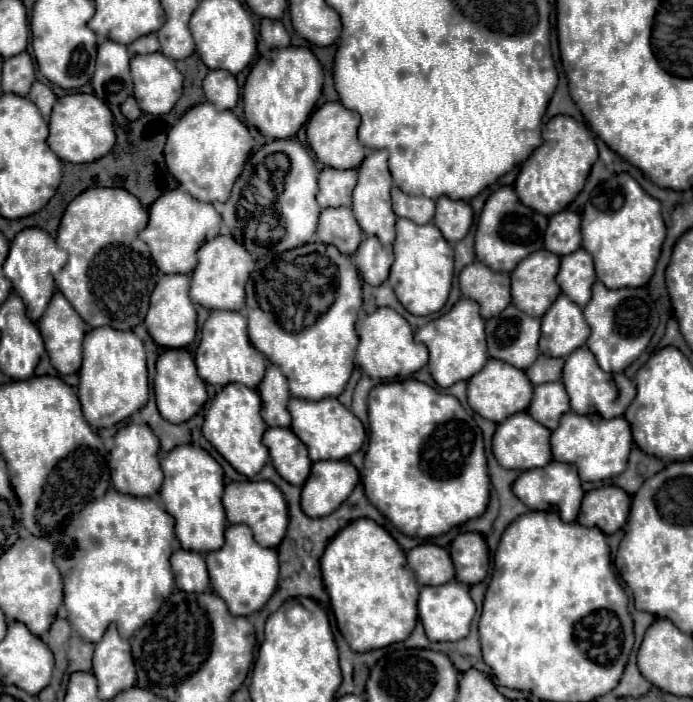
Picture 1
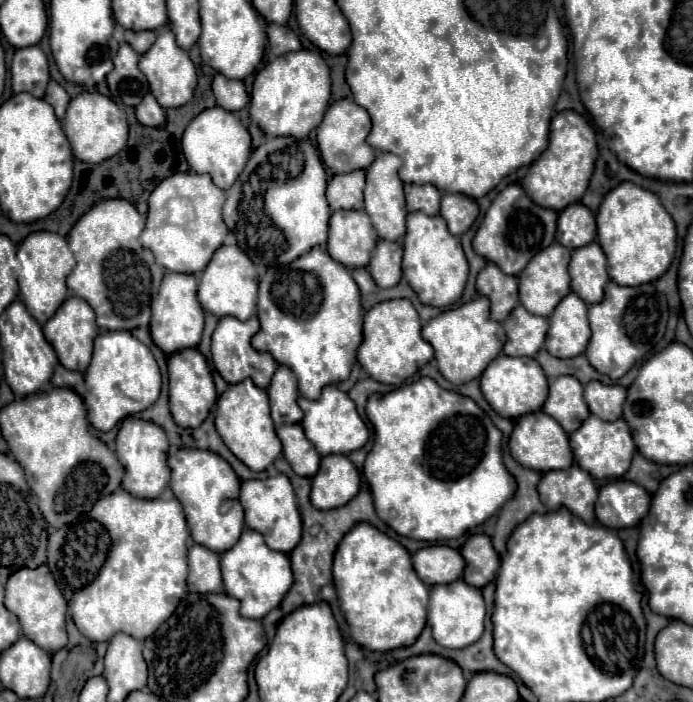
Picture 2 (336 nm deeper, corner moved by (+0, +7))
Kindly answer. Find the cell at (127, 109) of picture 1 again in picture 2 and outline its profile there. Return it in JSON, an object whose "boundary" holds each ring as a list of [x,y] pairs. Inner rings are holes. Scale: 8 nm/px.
{"boundary":[[[148,93],[148,97],[144,97],[144,101],[136,107],[136,117],[146,127],[160,127],[166,121],[164,107],[160,107],[160,103],[156,101],[156,97],[152,97],[152,93]]]}

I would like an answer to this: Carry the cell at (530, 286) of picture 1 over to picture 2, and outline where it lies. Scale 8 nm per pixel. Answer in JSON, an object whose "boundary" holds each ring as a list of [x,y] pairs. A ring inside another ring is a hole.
{"boundary":[[[552,243],[548,249],[540,251],[536,257],[532,257],[532,261],[526,265],[526,269],[518,275],[520,301],[530,313],[548,317],[552,313],[552,309],[560,303],[560,299],[570,293],[568,261],[570,261],[570,251],[560,243]]]}

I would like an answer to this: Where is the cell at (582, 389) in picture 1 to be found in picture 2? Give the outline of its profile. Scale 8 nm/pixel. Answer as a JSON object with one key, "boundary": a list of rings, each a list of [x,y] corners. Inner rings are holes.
{"boundary":[[[592,381],[584,387],[584,401],[594,415],[604,421],[616,421],[622,417],[622,403],[626,399],[626,389],[620,385],[602,385]]]}

